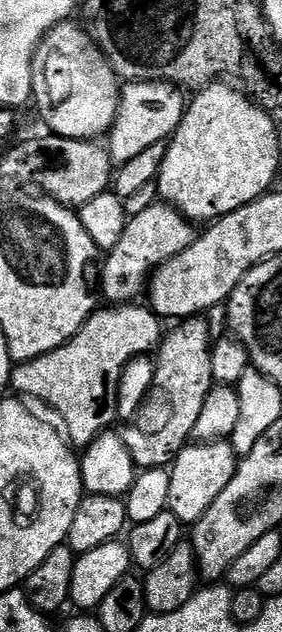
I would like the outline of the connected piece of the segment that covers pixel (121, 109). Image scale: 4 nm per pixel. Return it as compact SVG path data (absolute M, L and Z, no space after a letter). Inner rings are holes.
M127 82L118 96L118 112L108 132L110 160L116 165L132 161L151 145L166 143L180 125L182 114L188 106L182 100L183 92L173 83L132 83Z

